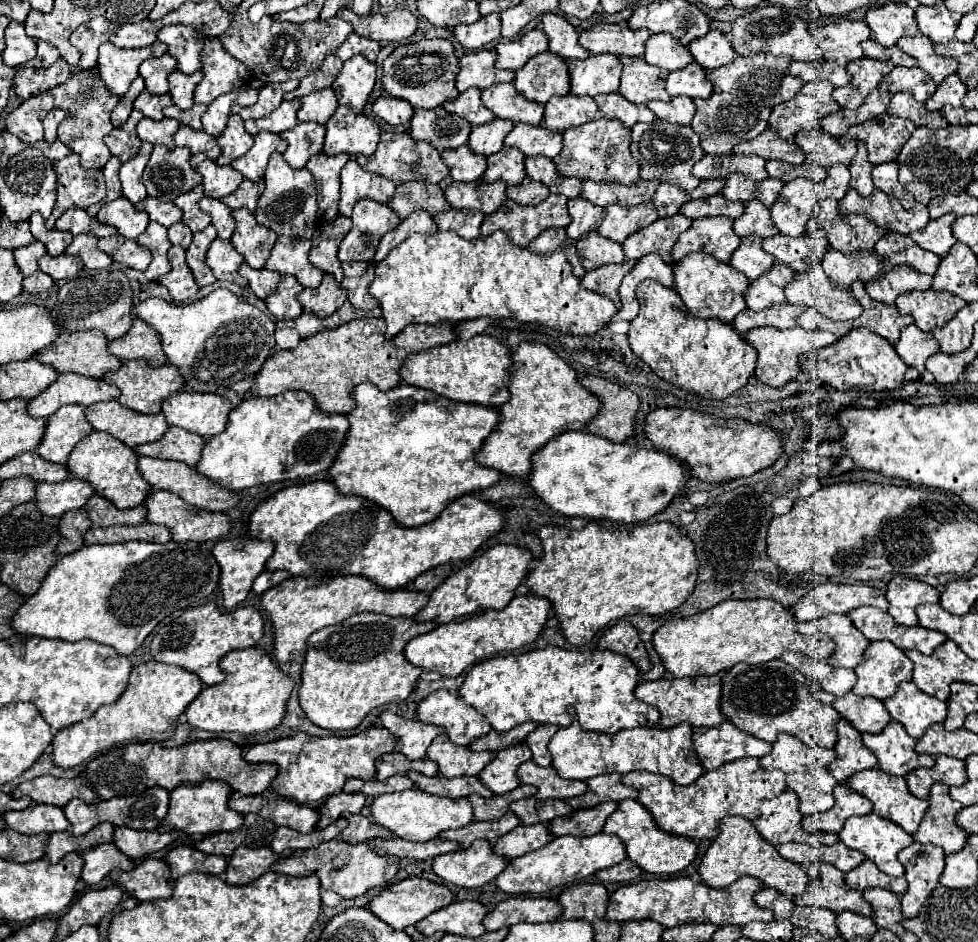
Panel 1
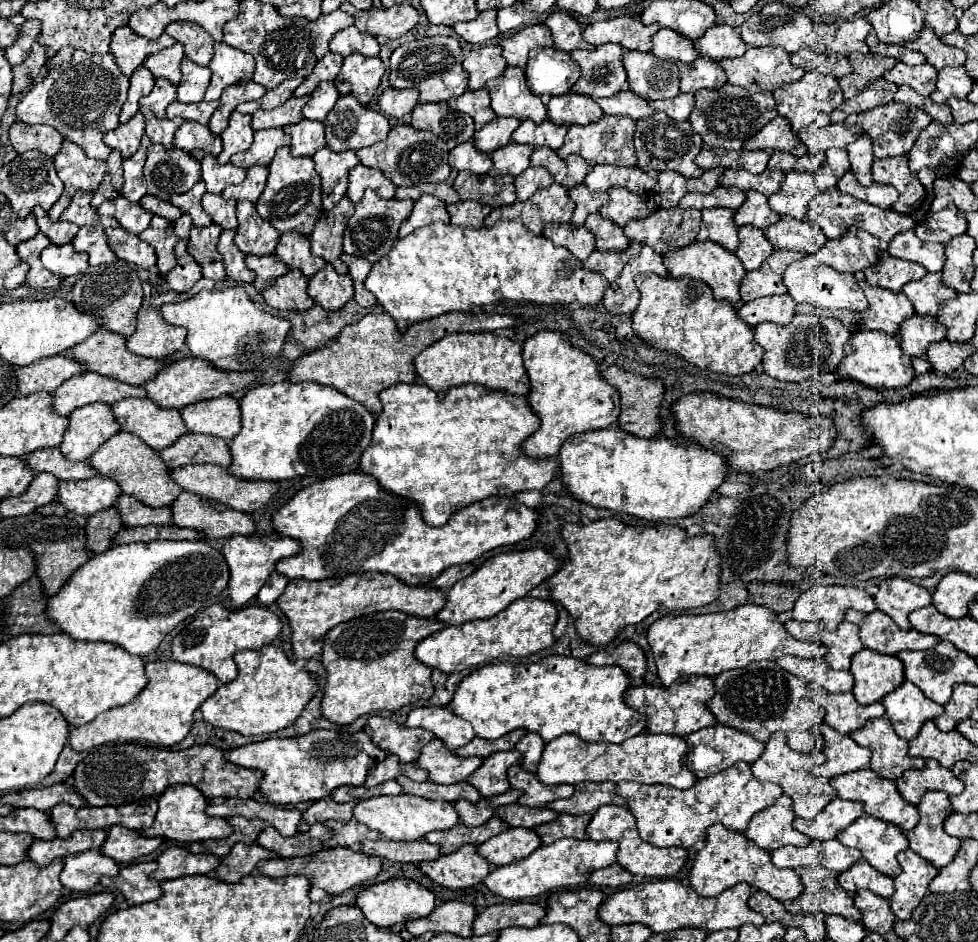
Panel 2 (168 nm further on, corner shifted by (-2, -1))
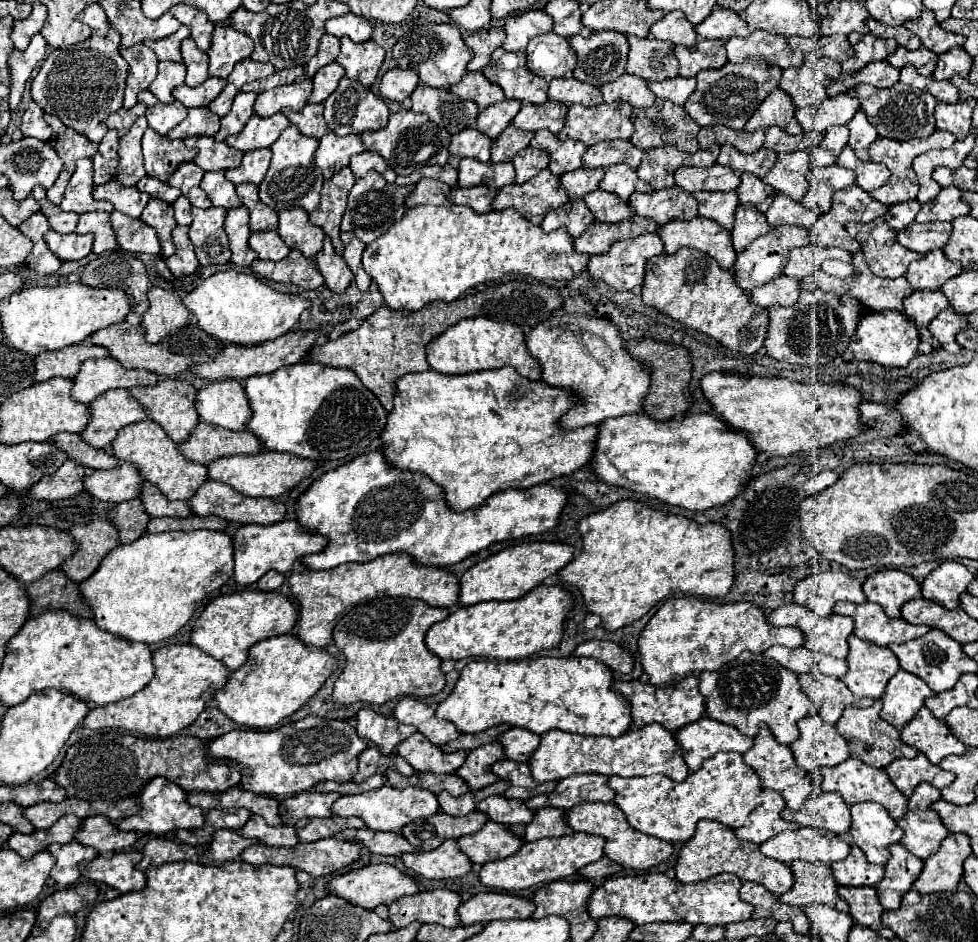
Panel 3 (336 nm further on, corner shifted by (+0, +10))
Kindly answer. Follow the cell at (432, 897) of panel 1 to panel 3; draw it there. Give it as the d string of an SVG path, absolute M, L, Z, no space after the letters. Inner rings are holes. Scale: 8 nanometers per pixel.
M366 865L362 869L348 871L344 875L334 877L330 881L328 889L330 889L330 893L334 893L338 897L344 897L346 901L350 901L358 907L364 907L364 909L376 909L378 905L390 905L400 897L418 893L416 881L412 877L408 877L406 873L402 873L400 869L392 867L392 865Z

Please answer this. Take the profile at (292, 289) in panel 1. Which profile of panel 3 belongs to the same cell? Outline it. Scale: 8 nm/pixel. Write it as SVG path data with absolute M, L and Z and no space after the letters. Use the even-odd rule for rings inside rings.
M290 251L290 255L278 263L256 259L252 271L268 281L298 285L302 289L318 289L324 283L324 277L314 267L314 259L308 259L298 251Z

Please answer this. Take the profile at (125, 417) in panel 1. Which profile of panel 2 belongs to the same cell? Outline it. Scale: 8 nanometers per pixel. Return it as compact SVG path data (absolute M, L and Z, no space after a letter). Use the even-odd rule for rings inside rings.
M124 398L112 404L112 410L126 432L140 436L154 450L168 448L188 432L178 408L160 408L146 398Z

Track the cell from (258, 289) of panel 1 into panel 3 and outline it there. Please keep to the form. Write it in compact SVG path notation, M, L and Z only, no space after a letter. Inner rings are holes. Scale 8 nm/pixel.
M276 231L252 233L248 245L252 251L258 253L258 259L262 259L262 261L282 261L290 253L290 249L286 247L286 243L280 239L280 235Z

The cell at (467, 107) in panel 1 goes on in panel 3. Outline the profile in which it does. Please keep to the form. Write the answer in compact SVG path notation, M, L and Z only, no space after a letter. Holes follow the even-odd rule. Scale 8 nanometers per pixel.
M466 73L460 79L460 83L450 87L450 91L458 97L474 101L480 109L486 109L504 99L502 89L498 89L498 85L490 83L482 73Z

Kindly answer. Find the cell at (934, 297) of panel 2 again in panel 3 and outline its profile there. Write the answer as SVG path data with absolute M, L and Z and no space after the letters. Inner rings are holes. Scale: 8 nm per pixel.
M938 249L934 253L928 253L920 261L912 261L910 269L906 271L906 279L914 291L936 291L944 285L944 281L956 277L958 273L962 273L962 267L958 263L946 261L944 253Z

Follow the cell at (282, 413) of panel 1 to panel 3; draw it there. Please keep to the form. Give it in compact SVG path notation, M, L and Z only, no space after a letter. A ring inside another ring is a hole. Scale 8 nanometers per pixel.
M302 361L288 367L280 367L268 375L254 375L246 381L244 389L252 411L252 417L246 423L246 429L258 437L262 451L292 453L318 463L336 459L342 465L346 461L356 459L358 455L380 449L380 431L386 423L388 413L380 405L380 401L348 369L336 369L336 367L326 367L312 361Z

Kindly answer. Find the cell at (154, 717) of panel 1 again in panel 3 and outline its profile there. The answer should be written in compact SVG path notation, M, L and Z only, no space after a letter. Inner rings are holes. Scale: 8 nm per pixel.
M168 645L152 653L156 673L154 679L130 699L120 699L104 707L88 711L82 727L86 729L124 729L146 737L166 739L196 721L206 701L228 679L228 669L214 657L202 653L194 645Z

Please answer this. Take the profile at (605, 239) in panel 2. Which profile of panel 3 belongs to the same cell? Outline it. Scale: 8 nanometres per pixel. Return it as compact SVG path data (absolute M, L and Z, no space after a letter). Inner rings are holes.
M602 189L588 193L584 197L584 203L588 205L588 209L594 213L596 221L600 221L600 223L614 225L614 223L622 223L632 217L628 203L618 201L618 197L614 197L614 193L606 193Z

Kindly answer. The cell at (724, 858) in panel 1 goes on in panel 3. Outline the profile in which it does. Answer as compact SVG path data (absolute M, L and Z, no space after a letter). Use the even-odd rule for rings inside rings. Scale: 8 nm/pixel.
M700 819L696 825L696 835L682 847L682 851L678 855L676 879L682 883L698 883L698 881L706 881L720 873L734 873L742 881L760 883L774 895L782 895L782 893L790 891L792 881L794 881L792 869L786 863L778 863L776 859L762 855L758 845L738 839L734 835L734 831L728 829L726 825L722 825L718 821L710 821L710 819Z

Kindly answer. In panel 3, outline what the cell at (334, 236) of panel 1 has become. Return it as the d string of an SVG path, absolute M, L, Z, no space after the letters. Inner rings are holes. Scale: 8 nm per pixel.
M346 167L338 171L330 181L324 181L322 201L314 213L310 213L310 223L320 227L330 239L338 255L344 253L344 245L340 241L340 219L346 209L346 197L354 187L356 177Z

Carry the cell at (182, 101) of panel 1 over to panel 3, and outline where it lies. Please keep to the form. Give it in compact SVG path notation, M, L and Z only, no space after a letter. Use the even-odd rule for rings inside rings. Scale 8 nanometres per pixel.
M190 37L182 41L182 59L186 65L186 85L202 85L208 79L208 55L202 53Z

